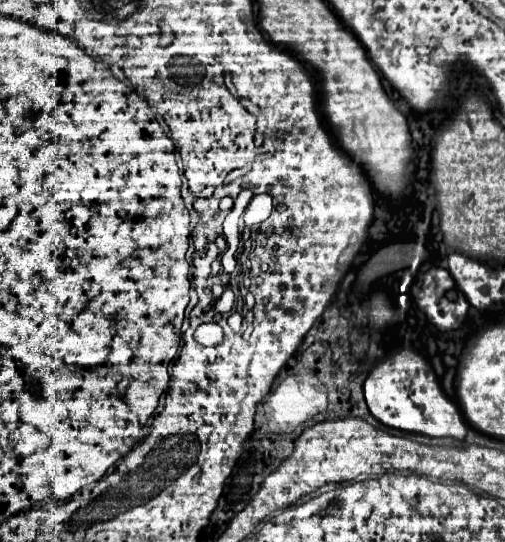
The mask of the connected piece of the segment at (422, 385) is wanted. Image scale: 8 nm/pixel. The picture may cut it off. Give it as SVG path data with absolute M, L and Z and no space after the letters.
M413 349L391 353L373 367L365 381L365 401L371 415L385 427L427 437L453 437L459 441L467 435L467 423L461 411L441 391L431 365L427 365L427 361Z

